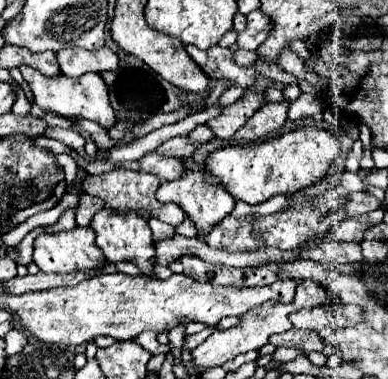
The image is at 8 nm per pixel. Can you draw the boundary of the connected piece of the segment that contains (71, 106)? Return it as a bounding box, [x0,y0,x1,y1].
[21,67,117,129]

